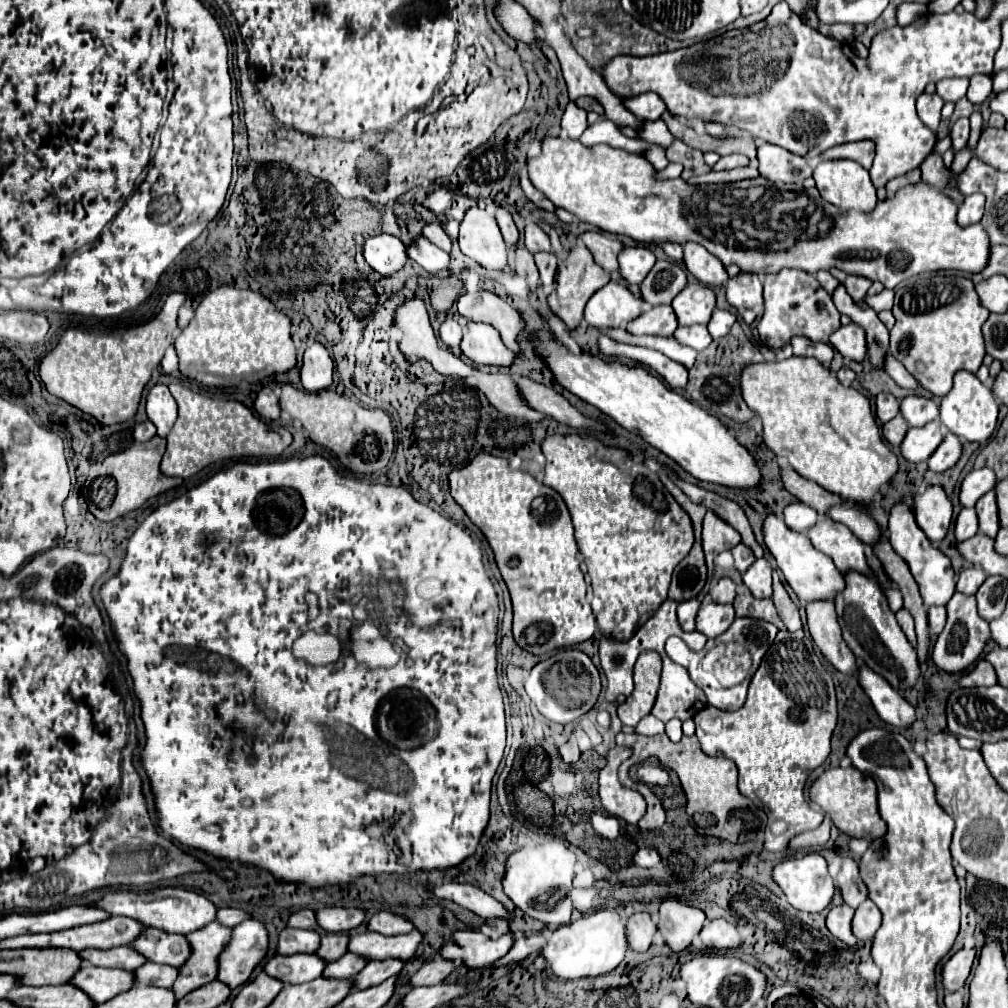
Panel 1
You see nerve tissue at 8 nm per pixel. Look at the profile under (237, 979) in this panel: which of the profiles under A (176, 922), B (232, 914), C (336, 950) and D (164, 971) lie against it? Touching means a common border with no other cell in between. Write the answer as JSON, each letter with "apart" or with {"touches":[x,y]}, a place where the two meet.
{"A":"apart","B":{"touches":[242,922]},"C":"apart","D":"apart"}

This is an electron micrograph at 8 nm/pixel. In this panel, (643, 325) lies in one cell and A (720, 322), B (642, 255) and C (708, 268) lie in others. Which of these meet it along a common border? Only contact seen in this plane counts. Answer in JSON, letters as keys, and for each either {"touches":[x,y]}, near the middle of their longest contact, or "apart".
{"A":"apart","B":"apart","C":"apart"}

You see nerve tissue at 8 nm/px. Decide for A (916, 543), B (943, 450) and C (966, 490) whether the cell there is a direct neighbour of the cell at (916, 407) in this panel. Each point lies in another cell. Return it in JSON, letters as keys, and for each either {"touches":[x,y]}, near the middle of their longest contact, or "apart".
{"A":"apart","B":"apart","C":"apart"}

